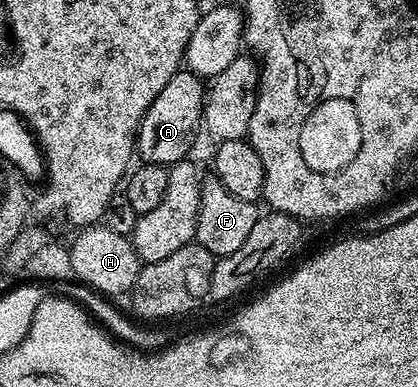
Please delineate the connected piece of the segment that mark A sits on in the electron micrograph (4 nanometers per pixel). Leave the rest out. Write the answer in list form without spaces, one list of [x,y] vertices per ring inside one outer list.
[[[180,70],[165,82],[161,94],[153,98],[153,106],[143,115],[137,137],[137,152],[148,164],[170,166],[188,159],[195,144],[195,131],[203,122],[203,103],[207,98],[204,77],[190,70]]]

